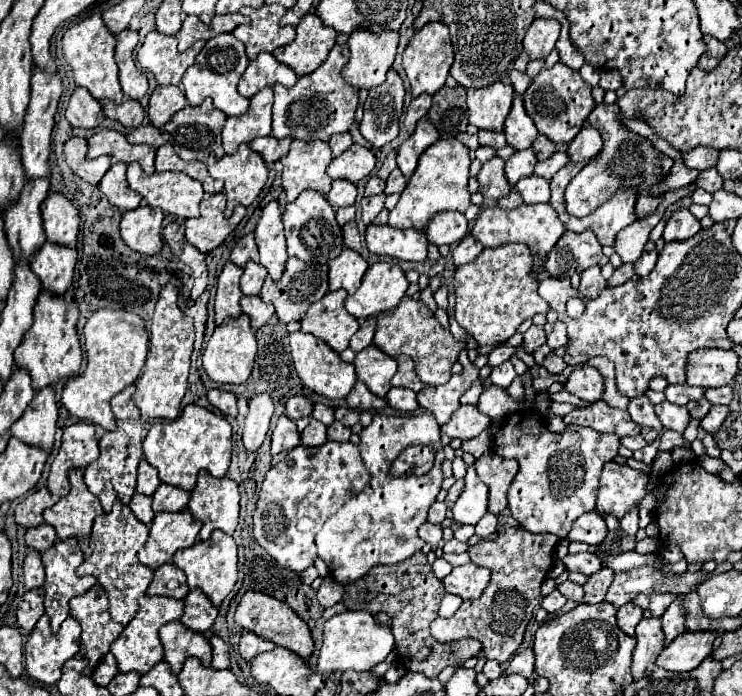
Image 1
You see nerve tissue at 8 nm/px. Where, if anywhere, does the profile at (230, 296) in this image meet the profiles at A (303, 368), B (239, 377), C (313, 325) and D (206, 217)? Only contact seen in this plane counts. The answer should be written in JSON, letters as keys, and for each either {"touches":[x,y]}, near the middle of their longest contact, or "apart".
{"A":"apart","B":{"touches":[227,317]},"C":"apart","D":"apart"}

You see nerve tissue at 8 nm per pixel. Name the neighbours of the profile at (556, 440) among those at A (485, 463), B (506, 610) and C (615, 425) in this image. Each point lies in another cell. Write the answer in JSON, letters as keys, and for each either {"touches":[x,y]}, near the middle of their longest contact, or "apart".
{"A":{"touches":[513,477]},"B":{"touches":[540,533]},"C":{"touches":[600,431]}}

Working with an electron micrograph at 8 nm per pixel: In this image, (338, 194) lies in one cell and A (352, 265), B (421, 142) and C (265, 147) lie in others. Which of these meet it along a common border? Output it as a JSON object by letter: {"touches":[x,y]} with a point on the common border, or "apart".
{"A":"apart","B":"apart","C":"apart"}

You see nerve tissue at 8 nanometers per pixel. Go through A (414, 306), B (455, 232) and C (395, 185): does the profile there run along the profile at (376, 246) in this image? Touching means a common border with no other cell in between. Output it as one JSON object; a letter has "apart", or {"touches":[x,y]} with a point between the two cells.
{"A":"apart","B":{"touches":[426,237]},"C":"apart"}

